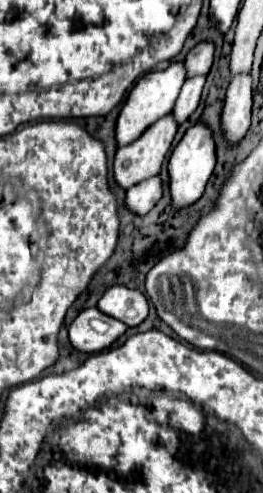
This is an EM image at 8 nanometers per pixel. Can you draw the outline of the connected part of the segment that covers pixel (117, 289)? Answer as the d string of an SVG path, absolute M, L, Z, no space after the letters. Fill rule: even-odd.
M125 285L109 287L105 295L99 299L97 307L105 315L115 317L129 327L143 323L149 315L149 299L141 291L129 289Z

